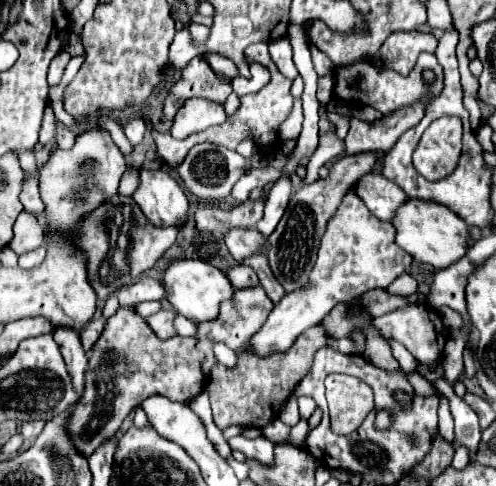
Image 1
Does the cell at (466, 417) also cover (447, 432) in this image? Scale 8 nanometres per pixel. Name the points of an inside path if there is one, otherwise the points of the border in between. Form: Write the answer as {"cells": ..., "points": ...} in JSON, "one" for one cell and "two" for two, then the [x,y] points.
{"cells":"two","points":[[439,394],[446,394],[449,398],[449,409],[454,421],[453,442]]}

